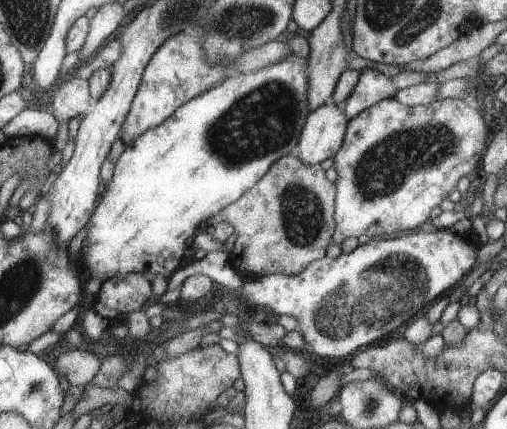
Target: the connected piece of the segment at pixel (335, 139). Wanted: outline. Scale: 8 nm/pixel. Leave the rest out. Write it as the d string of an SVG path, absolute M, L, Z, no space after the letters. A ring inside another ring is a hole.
M332 101L311 111L295 154L306 165L317 165L334 158L345 142L349 119Z

